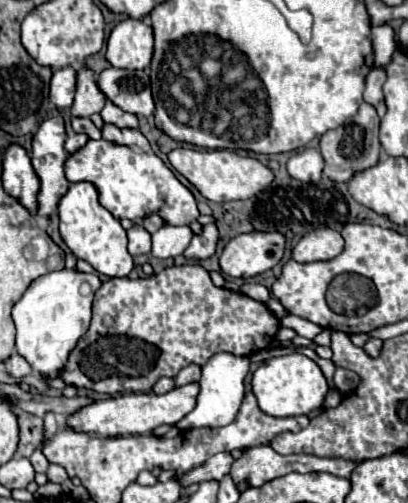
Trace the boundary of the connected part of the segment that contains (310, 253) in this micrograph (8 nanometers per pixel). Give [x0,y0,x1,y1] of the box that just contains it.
[292,230,344,262]

